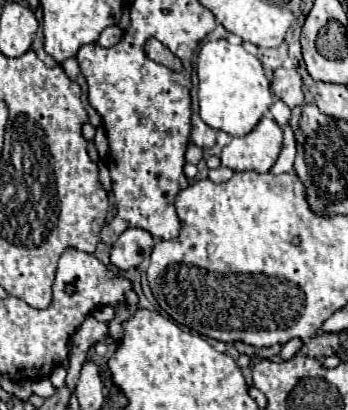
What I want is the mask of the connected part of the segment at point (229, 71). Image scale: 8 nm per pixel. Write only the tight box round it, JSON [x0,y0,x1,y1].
[196,39,272,135]

